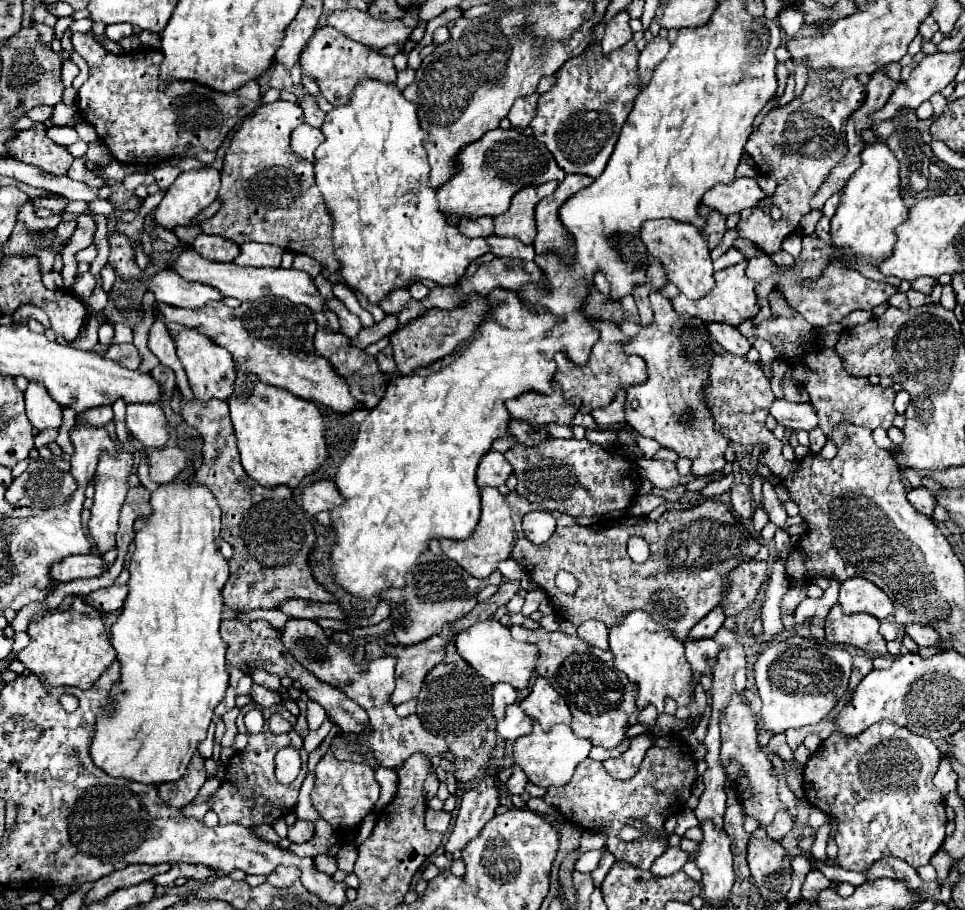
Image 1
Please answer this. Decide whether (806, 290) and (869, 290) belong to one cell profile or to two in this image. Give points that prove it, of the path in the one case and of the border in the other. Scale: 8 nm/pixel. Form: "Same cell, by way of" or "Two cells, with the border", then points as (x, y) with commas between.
Same cell, by way of (868, 296)

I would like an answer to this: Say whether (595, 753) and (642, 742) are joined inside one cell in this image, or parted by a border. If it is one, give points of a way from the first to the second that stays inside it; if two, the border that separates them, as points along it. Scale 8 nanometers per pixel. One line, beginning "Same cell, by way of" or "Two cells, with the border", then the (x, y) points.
Two cells, with the border (603, 763), (606, 759), (618, 759), (628, 749), (634, 738)

